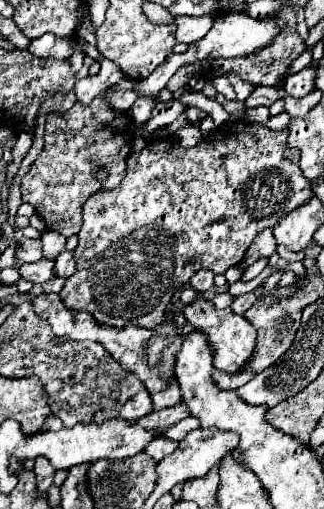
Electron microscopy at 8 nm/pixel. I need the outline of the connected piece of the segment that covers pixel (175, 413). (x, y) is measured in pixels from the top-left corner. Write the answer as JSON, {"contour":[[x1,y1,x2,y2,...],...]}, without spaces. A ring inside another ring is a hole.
{"contour":[[178,403,176,407,170,409,160,409,160,411,152,411,148,413,144,419,138,421,138,425,142,425,144,429,154,429,154,431,164,431,170,425,176,425,180,419,188,417,190,411,186,409,186,403]]}

